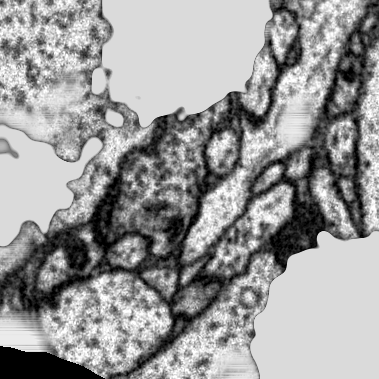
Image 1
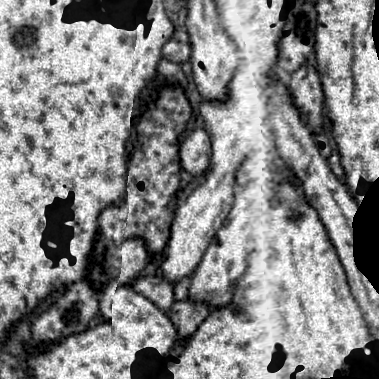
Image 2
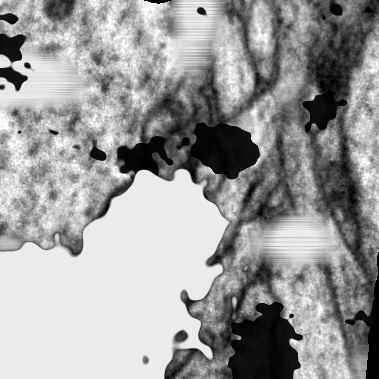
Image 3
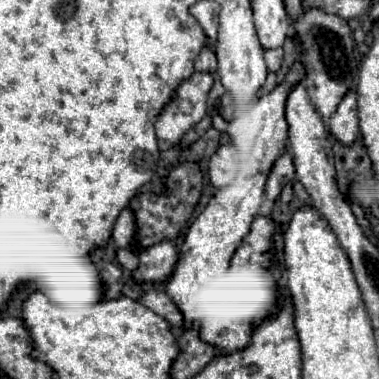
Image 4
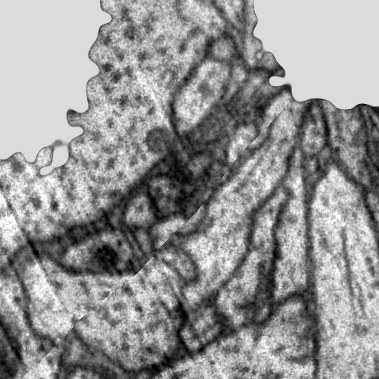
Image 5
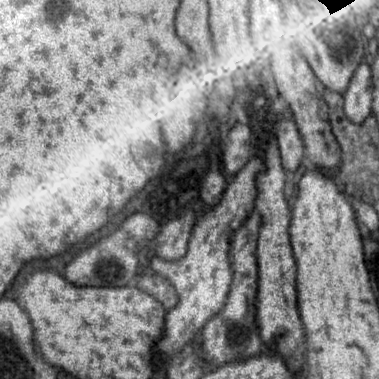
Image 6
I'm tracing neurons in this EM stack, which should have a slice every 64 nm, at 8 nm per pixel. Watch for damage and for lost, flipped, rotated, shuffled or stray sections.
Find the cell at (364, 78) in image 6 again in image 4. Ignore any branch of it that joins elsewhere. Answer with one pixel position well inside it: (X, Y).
(344, 124)

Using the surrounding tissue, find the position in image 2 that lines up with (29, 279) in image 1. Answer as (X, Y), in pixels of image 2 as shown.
(26, 351)

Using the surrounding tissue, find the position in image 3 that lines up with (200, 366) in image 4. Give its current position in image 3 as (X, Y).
(176, 368)

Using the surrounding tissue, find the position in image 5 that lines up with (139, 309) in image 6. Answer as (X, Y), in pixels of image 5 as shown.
(150, 274)

